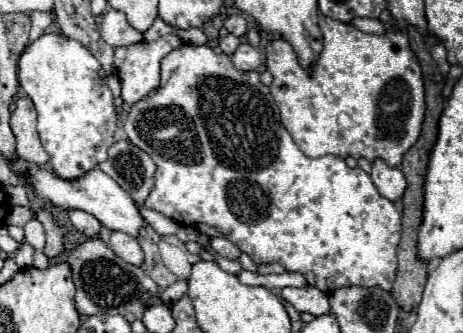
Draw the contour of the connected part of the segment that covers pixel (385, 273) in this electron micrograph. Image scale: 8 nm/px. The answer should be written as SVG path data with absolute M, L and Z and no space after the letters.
M182 45L182 47L174 49L174 51L170 51L170 55L166 55L162 59L160 87L156 91L152 91L150 95L142 97L138 103L134 103L130 107L128 117L124 121L124 131L128 135L128 141L134 143L136 147L140 147L142 151L146 151L152 157L152 161L156 163L154 189L150 191L150 195L146 197L146 203L144 203L148 209L154 209L154 211L170 217L178 225L192 225L192 223L214 225L232 243L236 243L240 247L240 251L248 253L250 259L256 265L260 265L260 263L280 263L286 271L302 273L306 277L308 285L318 287L324 293L330 293L340 279L346 285L358 285L358 287L368 287L368 289L380 287L384 291L392 289L394 275L396 275L396 245L400 241L400 213L398 213L398 209L394 207L392 201L388 201L386 197L382 197L378 193L378 189L376 189L374 181L370 179L370 175L366 171L362 171L360 167L348 167L344 163L344 159L338 157L338 155L322 155L322 157L316 157L316 159L306 157L296 147L296 143L292 141L292 137L284 129L284 125L280 123L278 105L272 99L270 89L260 81L258 71L248 71L248 73L236 71L226 53L214 53L208 45L200 45L200 47Z

